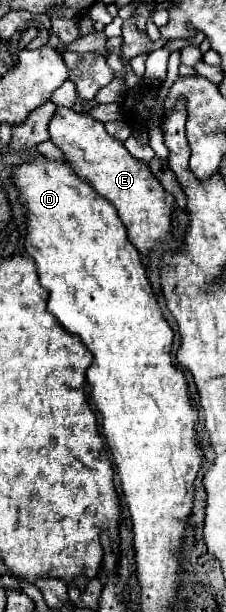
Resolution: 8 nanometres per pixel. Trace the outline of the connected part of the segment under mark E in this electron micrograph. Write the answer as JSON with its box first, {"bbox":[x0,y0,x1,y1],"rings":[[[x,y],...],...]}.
{"bbox":[48,107,172,255],"rings":[[[56,107],[48,131],[52,143],[62,151],[62,159],[84,181],[88,181],[100,197],[108,199],[116,207],[122,223],[128,229],[128,239],[142,255],[148,255],[152,247],[162,245],[170,239],[172,203],[166,201],[164,187],[146,163],[132,157],[122,145],[122,141],[108,135],[104,123],[84,113],[76,113],[68,107]]]}

